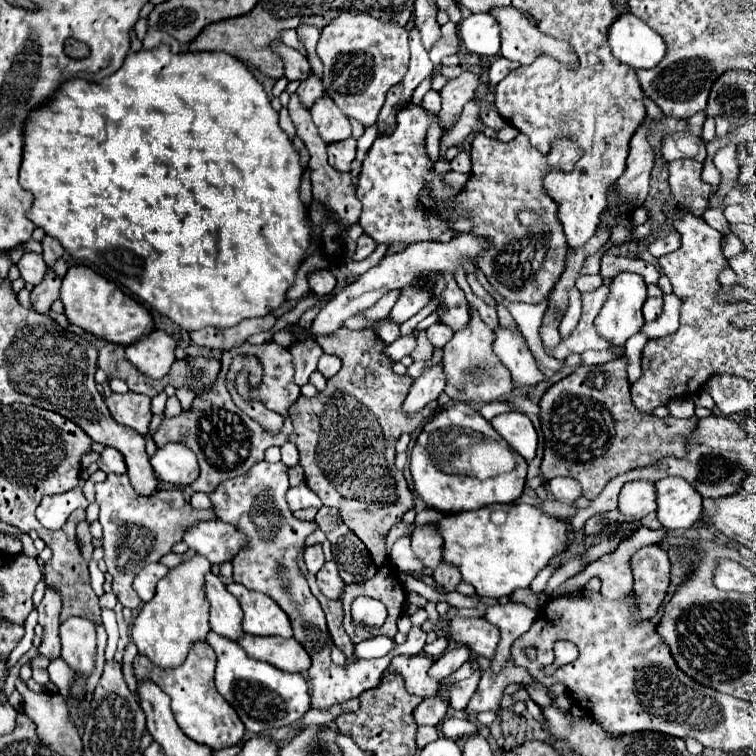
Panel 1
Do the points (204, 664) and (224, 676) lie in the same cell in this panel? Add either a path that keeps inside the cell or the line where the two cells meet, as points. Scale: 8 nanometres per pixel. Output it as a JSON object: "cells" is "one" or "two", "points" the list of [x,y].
{"cells":"two","points":[[205,640],[213,647],[216,654],[215,686],[222,694],[222,697],[236,710],[246,729]]}

